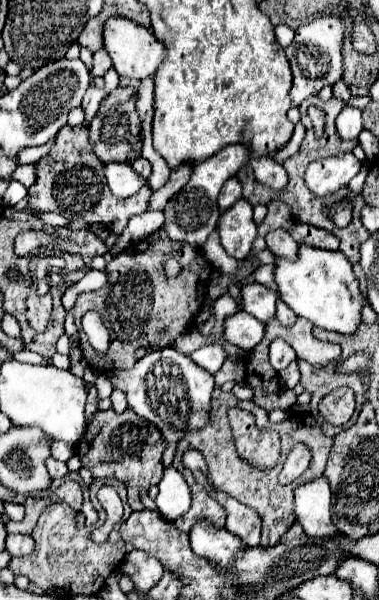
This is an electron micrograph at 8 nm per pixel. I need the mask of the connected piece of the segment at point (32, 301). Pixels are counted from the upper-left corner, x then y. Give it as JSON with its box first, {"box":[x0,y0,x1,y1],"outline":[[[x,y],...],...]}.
{"box":[25,292,53,332],"outline":[[[31,292],[27,298],[27,312],[25,312],[31,328],[35,328],[37,332],[45,332],[51,318],[51,308],[53,308],[53,298],[50,293],[39,296],[37,292]]]}

